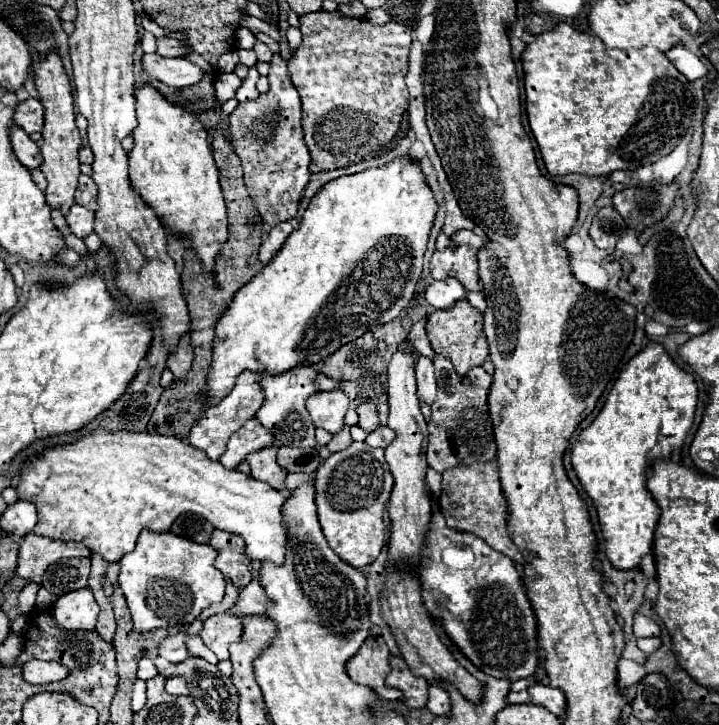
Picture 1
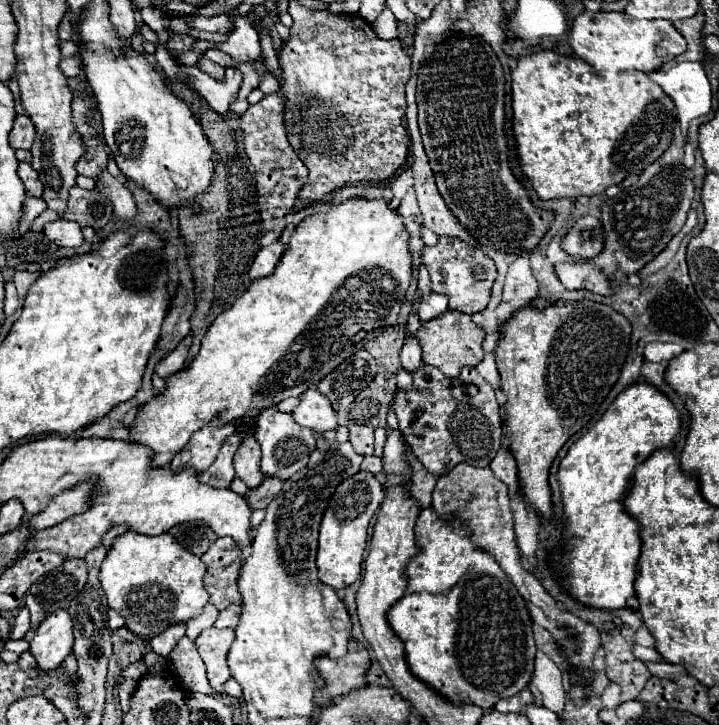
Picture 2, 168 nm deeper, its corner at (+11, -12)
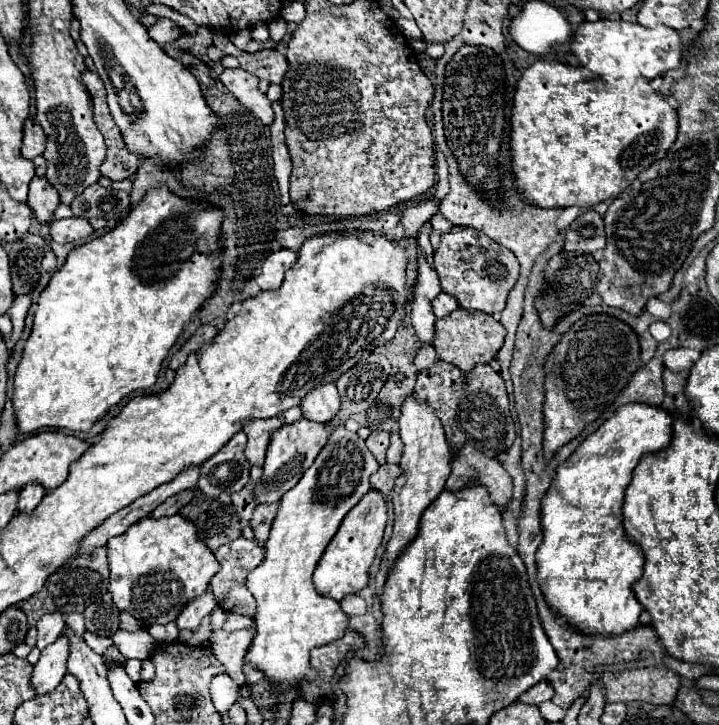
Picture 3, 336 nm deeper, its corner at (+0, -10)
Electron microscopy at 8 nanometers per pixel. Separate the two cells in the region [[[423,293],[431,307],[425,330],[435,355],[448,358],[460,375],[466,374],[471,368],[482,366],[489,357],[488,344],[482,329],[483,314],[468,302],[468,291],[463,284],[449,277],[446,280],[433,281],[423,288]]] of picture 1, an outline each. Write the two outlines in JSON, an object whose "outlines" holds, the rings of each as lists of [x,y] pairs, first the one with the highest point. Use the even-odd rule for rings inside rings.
{"outlines":[[[[449,277],[446,280],[433,281],[423,288],[425,300],[431,310],[451,308],[458,300],[466,299],[467,289],[459,280]]],[[[462,299],[455,302],[451,308],[430,310],[425,330],[435,355],[448,358],[453,363],[454,370],[460,375],[464,375],[471,368],[482,366],[489,357],[482,323],[483,314],[471,306],[467,299]]]]}

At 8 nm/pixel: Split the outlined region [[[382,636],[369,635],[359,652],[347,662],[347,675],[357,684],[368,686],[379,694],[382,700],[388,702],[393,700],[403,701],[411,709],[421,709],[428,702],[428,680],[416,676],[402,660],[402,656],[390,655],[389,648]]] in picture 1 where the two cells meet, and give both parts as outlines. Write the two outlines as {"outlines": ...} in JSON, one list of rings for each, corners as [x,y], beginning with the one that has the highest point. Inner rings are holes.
{"outlines":[[[[369,635],[359,652],[347,662],[347,675],[353,682],[377,692],[386,702],[404,701],[402,692],[387,684],[387,675],[391,673],[390,651],[387,647],[382,636]]],[[[390,655],[389,667],[391,669],[391,673],[387,675],[387,684],[390,687],[399,689],[400,692],[402,692],[404,704],[411,709],[424,708],[428,702],[428,680],[410,672],[410,669],[407,667],[407,663],[402,660],[402,656]]]]}

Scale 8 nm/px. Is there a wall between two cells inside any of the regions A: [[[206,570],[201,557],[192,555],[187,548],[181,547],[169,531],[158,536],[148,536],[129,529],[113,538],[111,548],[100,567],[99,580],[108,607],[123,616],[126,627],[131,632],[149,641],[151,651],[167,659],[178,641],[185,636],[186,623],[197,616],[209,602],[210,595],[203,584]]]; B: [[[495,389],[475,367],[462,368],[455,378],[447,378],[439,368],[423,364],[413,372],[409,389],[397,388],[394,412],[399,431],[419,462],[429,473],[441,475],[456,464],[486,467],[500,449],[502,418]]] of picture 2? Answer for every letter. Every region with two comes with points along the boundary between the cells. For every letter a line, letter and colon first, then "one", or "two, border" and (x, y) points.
A: two, border (185, 623), (172, 623), (148, 640)
B: one

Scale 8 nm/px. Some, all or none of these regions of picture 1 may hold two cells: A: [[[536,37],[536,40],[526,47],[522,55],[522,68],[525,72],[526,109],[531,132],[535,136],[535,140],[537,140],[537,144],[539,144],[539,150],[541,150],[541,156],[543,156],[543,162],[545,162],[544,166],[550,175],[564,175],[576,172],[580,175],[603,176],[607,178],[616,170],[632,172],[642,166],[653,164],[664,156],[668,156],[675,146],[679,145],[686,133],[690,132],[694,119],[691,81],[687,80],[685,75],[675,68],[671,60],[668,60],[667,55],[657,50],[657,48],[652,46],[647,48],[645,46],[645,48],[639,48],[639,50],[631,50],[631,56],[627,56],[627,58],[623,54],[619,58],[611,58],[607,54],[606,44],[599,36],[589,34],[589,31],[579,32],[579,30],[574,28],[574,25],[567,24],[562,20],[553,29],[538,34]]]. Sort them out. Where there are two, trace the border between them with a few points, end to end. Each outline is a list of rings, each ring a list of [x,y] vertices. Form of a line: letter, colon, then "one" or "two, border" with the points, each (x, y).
A: one

